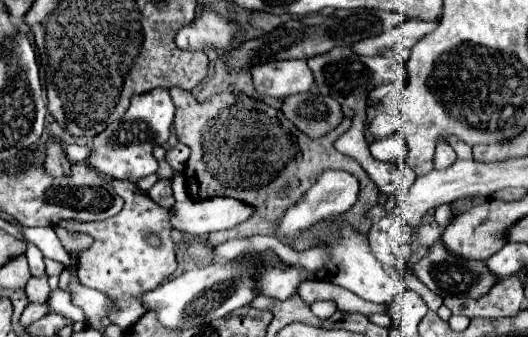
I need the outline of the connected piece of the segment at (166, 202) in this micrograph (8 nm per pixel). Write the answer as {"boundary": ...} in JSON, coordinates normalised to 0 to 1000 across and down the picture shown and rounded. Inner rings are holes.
{"boundary":[[[303,531],[284,567],[280,567],[280,585],[288,596],[295,596],[303,614],[311,620],[322,620],[330,608],[330,585],[326,585],[326,561],[322,561],[322,537],[318,531]]]}

